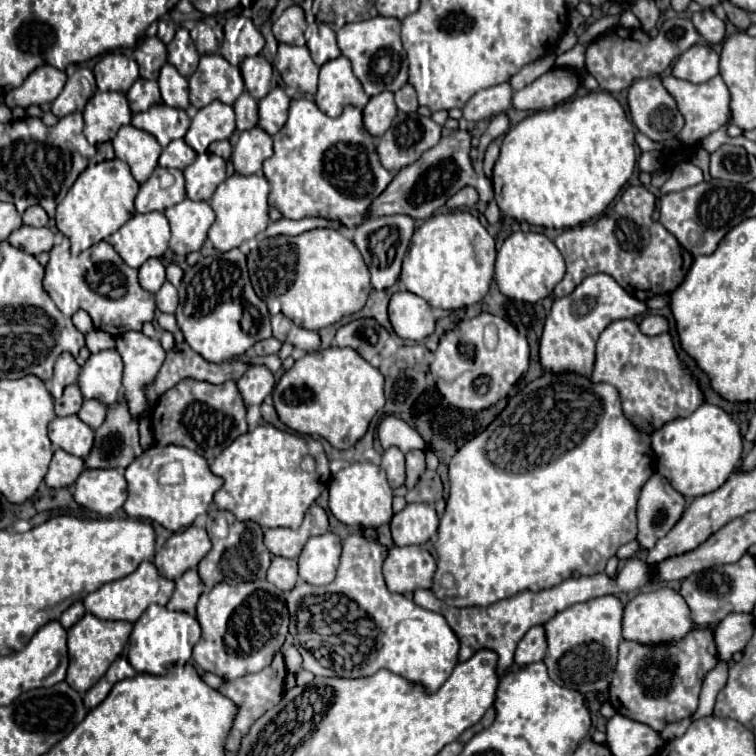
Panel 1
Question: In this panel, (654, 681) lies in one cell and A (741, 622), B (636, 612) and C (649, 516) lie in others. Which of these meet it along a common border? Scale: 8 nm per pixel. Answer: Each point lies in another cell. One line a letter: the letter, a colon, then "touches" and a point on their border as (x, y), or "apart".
A: touches (715, 644)
B: touches (658, 644)
C: apart

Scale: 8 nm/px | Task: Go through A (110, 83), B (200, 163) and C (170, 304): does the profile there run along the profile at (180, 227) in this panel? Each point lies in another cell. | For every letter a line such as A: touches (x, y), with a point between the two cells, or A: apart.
A: apart
B: touches (196, 200)
C: apart

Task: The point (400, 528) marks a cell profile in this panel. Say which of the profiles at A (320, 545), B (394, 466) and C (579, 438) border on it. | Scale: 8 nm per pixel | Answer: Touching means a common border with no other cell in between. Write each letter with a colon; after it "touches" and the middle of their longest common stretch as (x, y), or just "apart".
A: apart
B: apart
C: touches (437, 527)

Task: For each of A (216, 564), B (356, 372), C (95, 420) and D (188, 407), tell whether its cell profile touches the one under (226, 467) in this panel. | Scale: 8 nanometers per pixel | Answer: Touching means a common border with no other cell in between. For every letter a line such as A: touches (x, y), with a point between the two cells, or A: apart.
A: touches (252, 523)
B: touches (305, 434)
C: apart
D: touches (229, 444)

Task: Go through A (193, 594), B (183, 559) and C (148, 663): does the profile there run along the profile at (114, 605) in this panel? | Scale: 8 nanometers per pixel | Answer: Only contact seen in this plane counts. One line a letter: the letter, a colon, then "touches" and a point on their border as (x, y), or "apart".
A: touches (172, 593)
B: touches (159, 572)
C: touches (146, 608)

